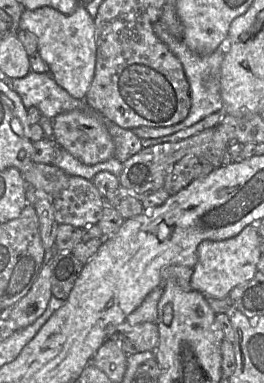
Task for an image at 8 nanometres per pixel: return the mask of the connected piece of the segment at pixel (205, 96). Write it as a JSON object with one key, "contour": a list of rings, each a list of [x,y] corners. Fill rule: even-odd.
{"contour":[[[160,21],[154,23],[153,31],[181,62],[185,76],[190,85],[191,107],[188,116],[183,121],[175,125],[161,128],[139,127],[131,130],[140,139],[152,139],[172,135],[223,109],[223,100],[220,91],[221,63],[224,57],[223,52],[218,49],[208,55],[199,55],[191,51],[183,40],[177,39],[171,35],[164,24]]]}

